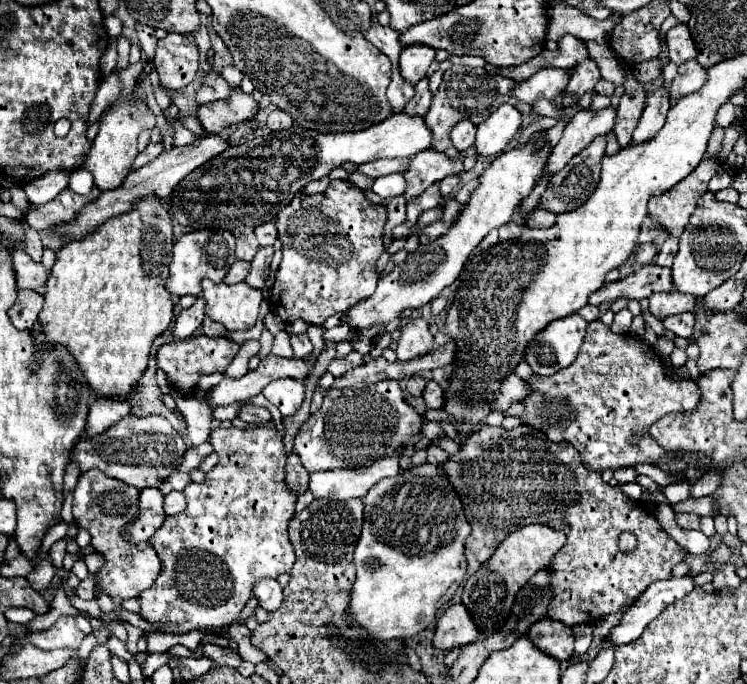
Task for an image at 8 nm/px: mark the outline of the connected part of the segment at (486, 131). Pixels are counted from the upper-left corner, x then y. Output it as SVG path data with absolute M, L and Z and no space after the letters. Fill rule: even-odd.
M514 105L498 107L490 117L486 117L476 131L476 153L478 155L498 155L510 143L510 139L520 129L522 115Z

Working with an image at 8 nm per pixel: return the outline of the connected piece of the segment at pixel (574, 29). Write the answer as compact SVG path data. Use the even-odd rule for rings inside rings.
M566 3L554 5L552 11L554 13L550 13L548 31L546 31L546 39L550 39L550 41L558 41L558 39L562 39L562 35L570 33L584 41L593 40L606 45L612 35L612 29L622 19L622 15L614 13L612 17L599 21Z

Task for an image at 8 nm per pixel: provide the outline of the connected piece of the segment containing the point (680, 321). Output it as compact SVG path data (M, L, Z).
M680 313L664 319L664 327L672 331L676 337L690 339L694 333L694 315L692 313Z

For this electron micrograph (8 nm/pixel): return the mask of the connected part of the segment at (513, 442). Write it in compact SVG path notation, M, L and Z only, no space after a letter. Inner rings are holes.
M520 425L516 429L510 429L510 431L504 431L502 427L482 427L478 433L472 433L466 443L462 443L462 451L456 453L450 461L442 463L444 469L446 469L446 475L450 477L450 483L454 485L456 493L460 495L462 499L462 505L464 505L464 513L466 513L466 519L468 523L472 525L472 535L468 537L466 541L466 557L468 557L468 573L476 573L480 569L480 565L484 565L496 551L496 547L516 529L524 527L524 525L532 525L532 523L548 523L550 519L562 519L570 525L570 531L568 531L568 541L566 545L554 555L548 571L550 571L550 589L552 589L552 599L550 599L550 605L548 605L548 619L554 619L554 621L560 621L564 623L566 627L574 627L574 625L584 625L584 623L594 623L598 617L604 617L604 615L610 615L610 613L618 613L620 609L628 609L634 601L634 597L638 597L638 593L642 593L650 583L654 581L660 581L660 579L670 579L672 577L672 567L680 561L684 561L684 557L688 555L688 551L684 551L658 523L658 519L646 509L642 507L642 503L636 503L632 501L626 493L622 493L618 487L612 487L608 483L602 481L600 473L594 473L590 469L586 469L582 463L580 463L580 457L578 457L578 451L572 447L572 445L556 445L552 443L550 439L546 439L542 433L538 433L538 429L530 429L526 425ZM620 533L634 533L636 535L636 549L630 551L630 553L622 553L618 549L618 537Z

